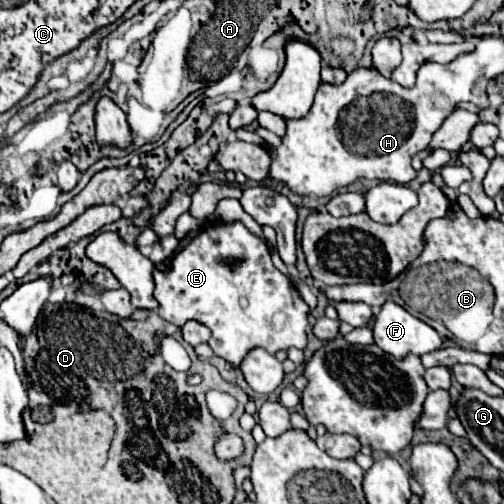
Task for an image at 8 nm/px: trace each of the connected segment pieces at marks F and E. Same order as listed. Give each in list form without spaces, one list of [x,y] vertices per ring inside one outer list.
[[[387,300],[387,302],[381,306],[379,314],[375,316],[375,324],[374,319],[371,319],[367,325],[371,329],[373,328],[373,340],[375,340],[375,344],[377,344],[383,352],[391,354],[393,358],[403,358],[405,354],[423,356],[423,354],[427,354],[427,352],[433,352],[433,350],[441,348],[441,342],[443,342],[441,336],[439,336],[431,326],[427,326],[425,322],[421,322],[419,318],[415,318],[413,314],[409,314],[403,306],[395,304],[393,300]]]
[[[213,222],[207,224],[185,248],[181,248],[173,258],[167,270],[155,270],[155,300],[159,302],[157,314],[175,324],[183,326],[189,320],[197,320],[199,324],[211,330],[209,346],[217,356],[239,366],[245,358],[247,350],[261,346],[267,352],[275,354],[277,350],[287,350],[291,346],[303,350],[307,346],[307,316],[309,306],[295,292],[289,278],[279,272],[267,250],[267,244],[253,236],[241,222]]]

